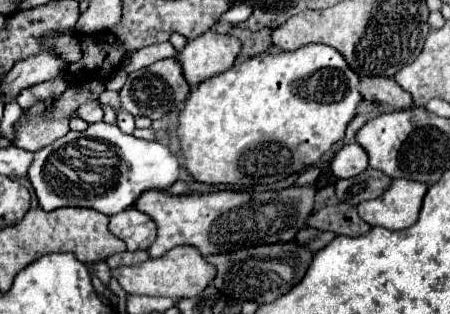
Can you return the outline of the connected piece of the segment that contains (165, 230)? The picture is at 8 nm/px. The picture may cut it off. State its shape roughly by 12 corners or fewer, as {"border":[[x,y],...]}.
{"border":[[315,186],[173,196],[135,208],[157,224],[157,258],[293,240]]}

